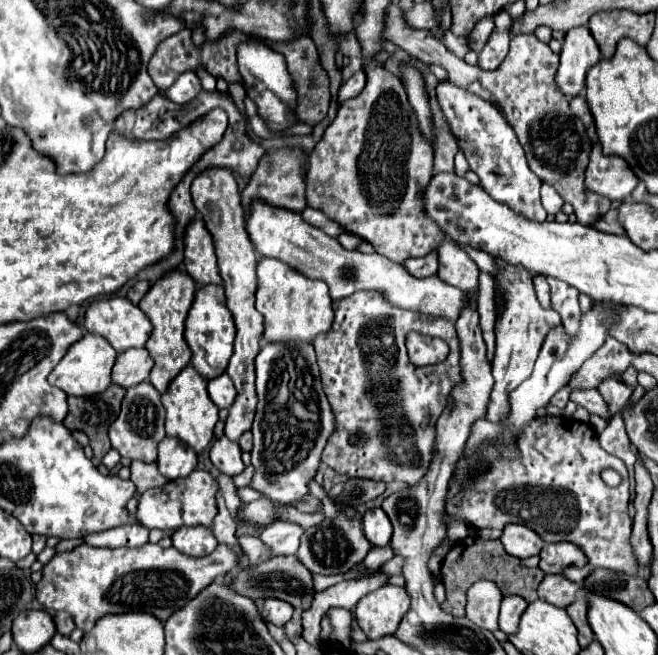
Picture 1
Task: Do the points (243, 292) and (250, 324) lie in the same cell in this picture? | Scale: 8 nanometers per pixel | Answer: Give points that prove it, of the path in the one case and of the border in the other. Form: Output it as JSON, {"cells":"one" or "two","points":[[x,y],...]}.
{"cells":"one","points":[[241,313]]}

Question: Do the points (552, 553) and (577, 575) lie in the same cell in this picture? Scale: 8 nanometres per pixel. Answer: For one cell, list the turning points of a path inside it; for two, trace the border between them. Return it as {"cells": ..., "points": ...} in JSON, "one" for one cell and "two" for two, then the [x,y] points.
{"cells":"two","points":[[561,573],[566,567],[569,567],[570,565],[575,565],[576,567],[582,568],[583,566],[586,566],[588,563]]}

